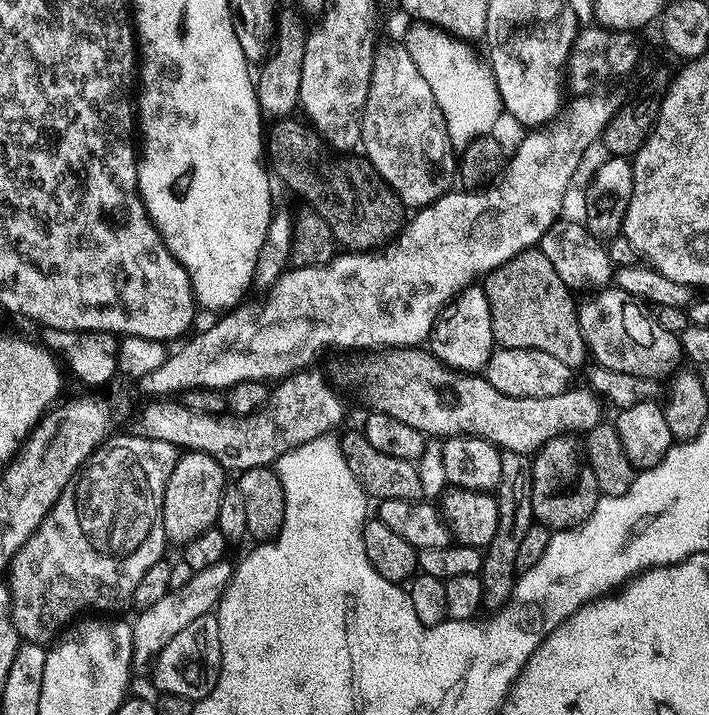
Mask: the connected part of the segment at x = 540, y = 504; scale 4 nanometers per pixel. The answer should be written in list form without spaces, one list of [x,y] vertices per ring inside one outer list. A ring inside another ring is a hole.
[[[572,434],[550,438],[530,460],[532,515],[553,530],[577,528],[586,522],[602,495],[598,478],[594,478],[594,470],[588,465],[585,445],[576,440],[579,439]]]

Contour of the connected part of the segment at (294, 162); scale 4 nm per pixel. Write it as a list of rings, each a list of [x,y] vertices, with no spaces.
[[[280,118],[273,123],[276,125],[269,132],[267,129],[266,152],[272,155],[271,171],[280,175],[286,187],[304,192],[305,198],[312,203],[311,211],[325,220],[337,245],[345,244],[345,249],[357,252],[379,249],[405,223],[404,205],[392,195],[391,188],[385,185],[380,176],[373,172],[367,159],[336,158],[329,168],[324,166],[319,173],[304,149],[304,136],[294,121],[292,118]]]

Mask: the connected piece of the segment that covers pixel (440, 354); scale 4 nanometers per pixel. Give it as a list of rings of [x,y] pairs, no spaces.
[[[469,286],[461,289],[444,305],[432,327],[430,351],[453,370],[476,374],[487,365],[494,351],[490,306],[483,287]]]

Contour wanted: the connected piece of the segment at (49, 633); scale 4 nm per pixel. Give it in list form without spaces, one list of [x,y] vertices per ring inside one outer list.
[[[70,483],[66,486],[66,490],[62,490],[62,494],[58,498],[58,502],[49,510],[46,514],[46,518],[38,526],[38,530],[35,534],[28,539],[23,546],[18,549],[16,556],[12,559],[10,565],[10,573],[12,572],[12,580],[10,579],[10,587],[12,590],[12,621],[16,627],[16,632],[27,643],[30,644],[43,644],[47,645],[49,642],[57,639],[58,633],[69,622],[75,621],[81,614],[120,614],[127,604],[133,603],[132,595],[134,590],[138,586],[138,582],[142,582],[142,574],[146,574],[146,570],[150,570],[150,566],[154,566],[165,555],[164,544],[166,545],[166,537],[164,534],[164,523],[162,522],[162,510],[158,510],[154,514],[154,499],[153,500],[130,500],[130,504],[124,508],[124,510],[118,510],[116,512],[116,526],[122,526],[120,528],[110,528],[110,532],[106,530],[104,532],[104,546],[102,546],[102,534],[100,534],[100,544],[98,548],[94,546],[88,546],[78,530],[78,524],[76,524],[76,514],[74,514],[74,494],[76,493],[75,483]]]

